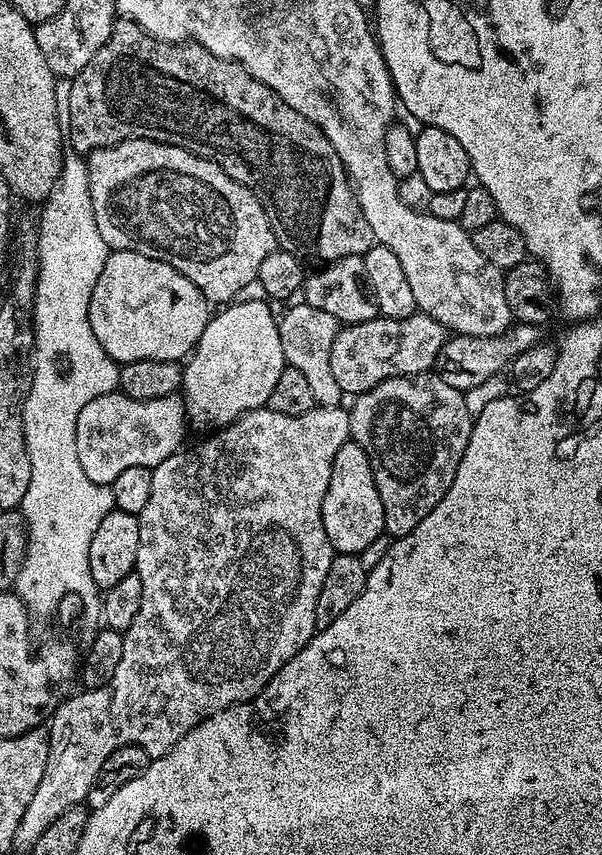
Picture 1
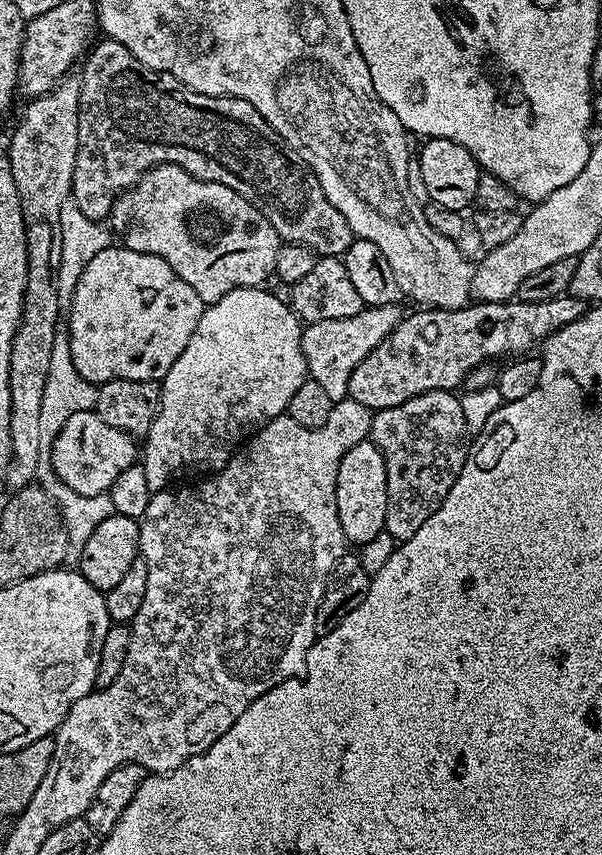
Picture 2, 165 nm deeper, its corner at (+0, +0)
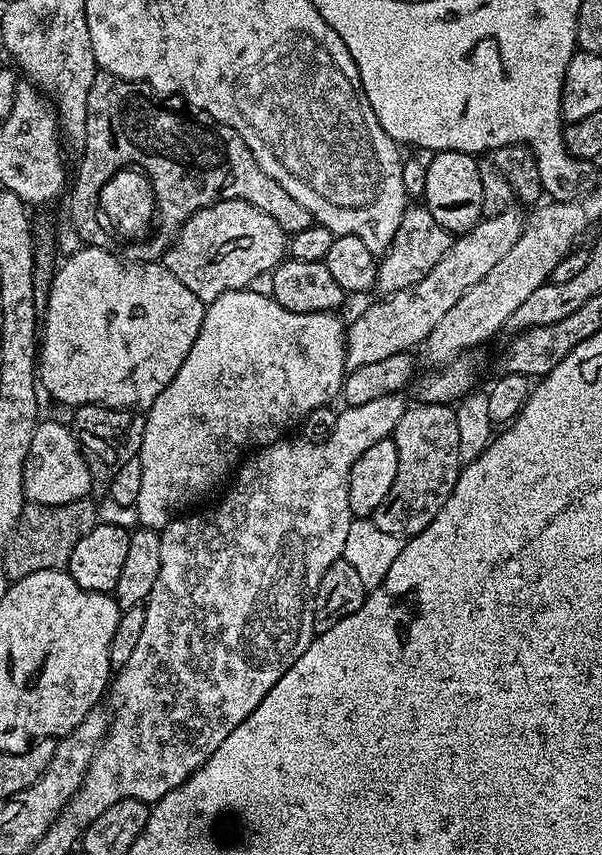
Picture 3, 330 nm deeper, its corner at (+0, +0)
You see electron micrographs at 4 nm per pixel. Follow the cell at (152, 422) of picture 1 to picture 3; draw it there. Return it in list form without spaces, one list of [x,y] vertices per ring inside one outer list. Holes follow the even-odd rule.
[[[41,419],[34,430],[24,467],[24,494],[31,503],[58,506],[85,499],[92,488],[89,457],[67,423]]]

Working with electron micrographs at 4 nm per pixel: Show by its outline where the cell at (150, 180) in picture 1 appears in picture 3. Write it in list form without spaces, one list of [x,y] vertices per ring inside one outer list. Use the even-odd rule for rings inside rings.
[[[220,200],[209,208],[198,210],[189,216],[176,232],[167,251],[169,252],[162,257],[164,267],[171,270],[174,278],[182,282],[182,286],[194,290],[197,298],[207,306],[217,300],[223,292],[247,289],[255,285],[252,283],[259,276],[267,277],[276,265],[285,259],[286,234],[280,229],[278,222],[270,218],[268,212],[258,210],[244,200]]]

